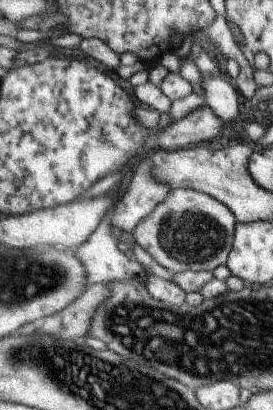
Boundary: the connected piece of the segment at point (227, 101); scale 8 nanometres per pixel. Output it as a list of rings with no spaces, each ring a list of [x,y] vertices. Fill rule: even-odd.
[[[202,76],[200,86],[206,92],[205,104],[212,108],[212,112],[222,120],[228,122],[236,120],[239,116],[238,92],[234,85],[230,84],[226,78],[218,76]]]

